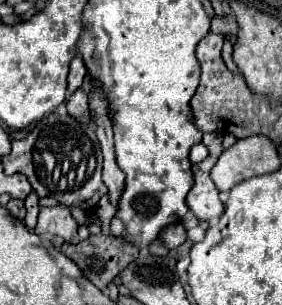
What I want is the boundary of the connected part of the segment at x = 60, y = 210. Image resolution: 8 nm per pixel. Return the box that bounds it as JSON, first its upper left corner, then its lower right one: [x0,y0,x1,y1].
[34,205,80,243]

